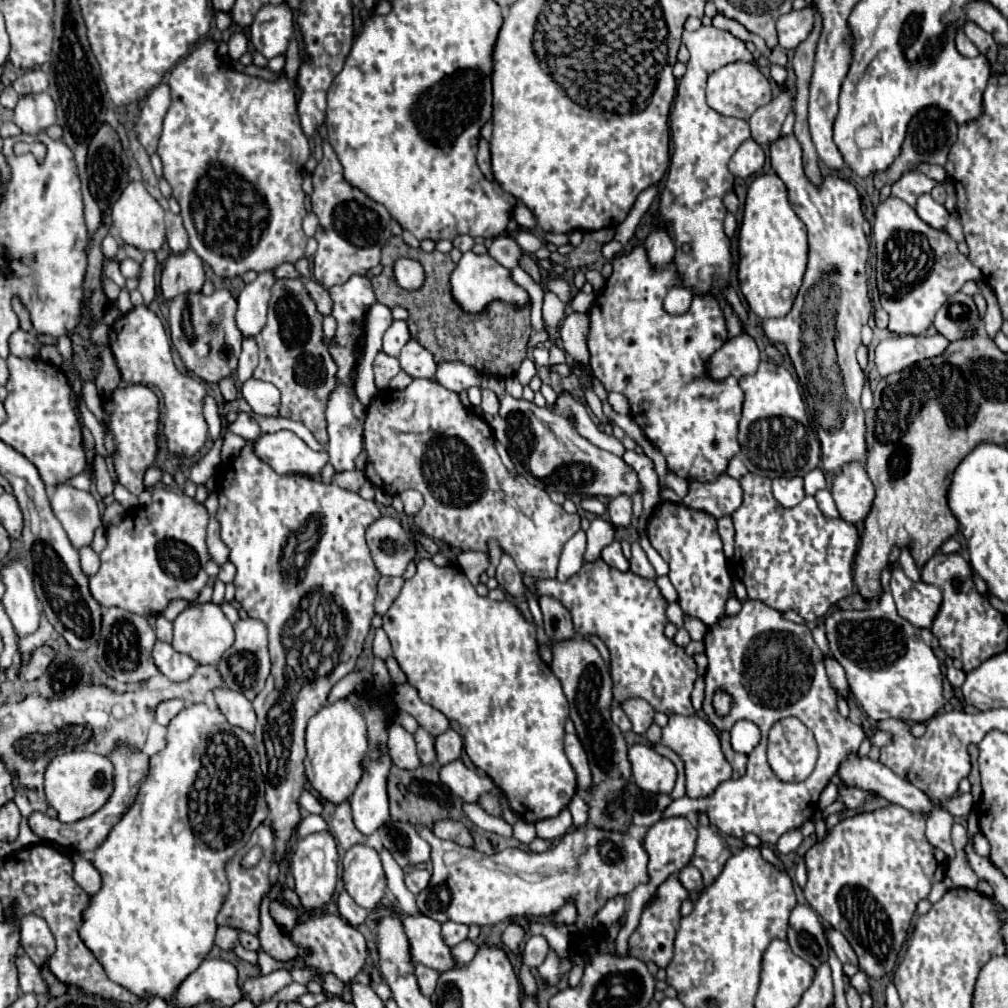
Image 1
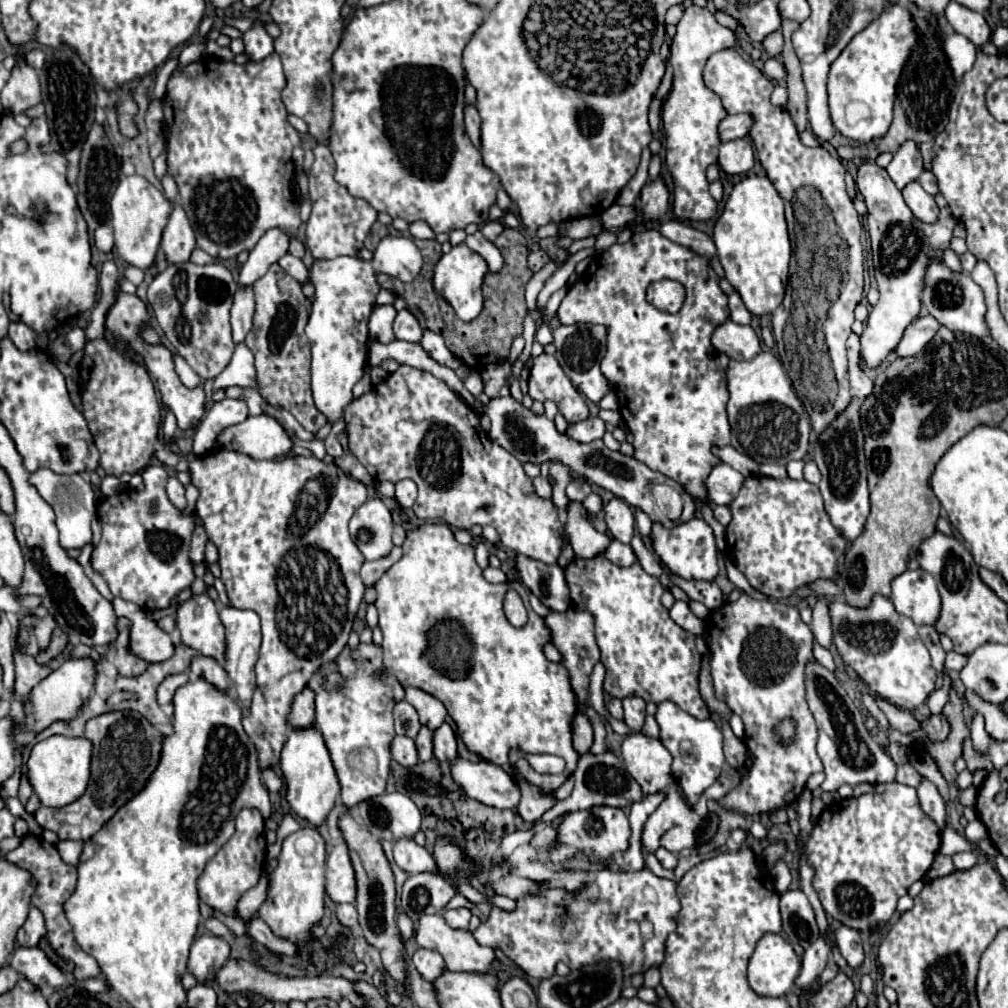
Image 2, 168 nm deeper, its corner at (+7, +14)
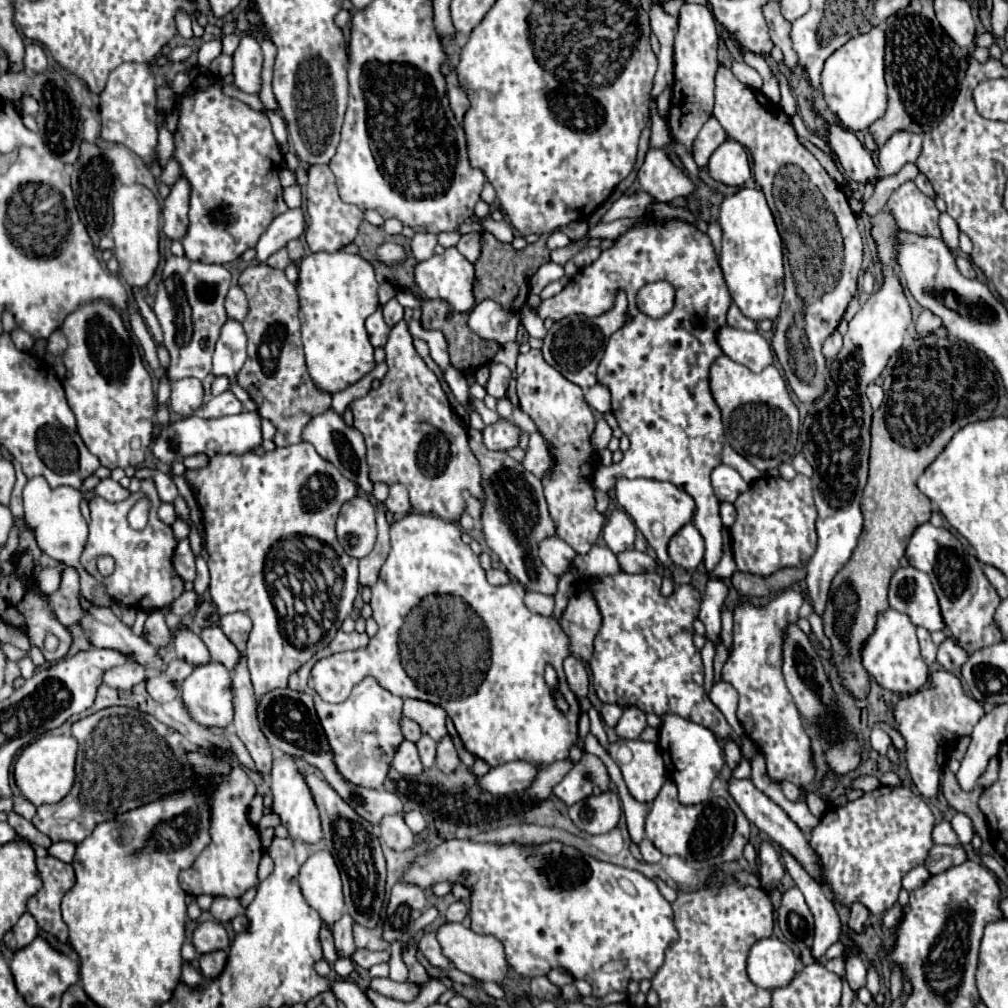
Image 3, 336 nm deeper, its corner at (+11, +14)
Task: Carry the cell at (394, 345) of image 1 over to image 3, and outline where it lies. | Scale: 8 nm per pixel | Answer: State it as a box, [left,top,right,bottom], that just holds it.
[365,309,389,347]

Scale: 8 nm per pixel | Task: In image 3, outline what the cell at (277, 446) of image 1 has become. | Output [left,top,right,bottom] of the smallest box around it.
[153,411,261,465]

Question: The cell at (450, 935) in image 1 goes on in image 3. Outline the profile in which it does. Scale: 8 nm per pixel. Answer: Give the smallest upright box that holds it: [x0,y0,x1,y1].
[447,901,467,923]

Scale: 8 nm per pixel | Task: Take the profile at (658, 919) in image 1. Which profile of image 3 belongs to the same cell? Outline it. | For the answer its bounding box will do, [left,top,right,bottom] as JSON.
[401,839,677,997]

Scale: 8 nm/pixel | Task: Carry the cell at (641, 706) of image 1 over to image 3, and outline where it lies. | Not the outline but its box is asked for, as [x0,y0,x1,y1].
[615,707,647,739]

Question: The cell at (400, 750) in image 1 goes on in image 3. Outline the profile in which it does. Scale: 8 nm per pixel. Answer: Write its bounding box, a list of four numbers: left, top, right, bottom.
[393,741,423,775]

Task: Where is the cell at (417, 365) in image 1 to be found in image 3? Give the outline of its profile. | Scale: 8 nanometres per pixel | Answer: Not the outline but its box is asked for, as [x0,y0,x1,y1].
[383,299,403,327]

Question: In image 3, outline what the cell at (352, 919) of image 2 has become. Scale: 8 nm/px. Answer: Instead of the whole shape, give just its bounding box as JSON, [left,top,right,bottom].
[333,915,355,959]

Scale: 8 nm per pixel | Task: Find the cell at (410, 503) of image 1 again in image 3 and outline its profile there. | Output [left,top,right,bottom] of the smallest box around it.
[385,483,411,515]

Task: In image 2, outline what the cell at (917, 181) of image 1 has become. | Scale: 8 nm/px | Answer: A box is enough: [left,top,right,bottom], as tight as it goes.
[885,141,923,189]

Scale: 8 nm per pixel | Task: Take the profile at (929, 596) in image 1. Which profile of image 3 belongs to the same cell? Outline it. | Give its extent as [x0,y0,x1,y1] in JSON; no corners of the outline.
[889,567,945,631]

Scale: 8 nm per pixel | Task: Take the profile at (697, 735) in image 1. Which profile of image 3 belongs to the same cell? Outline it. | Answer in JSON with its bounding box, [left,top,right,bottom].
[659,715,725,805]

